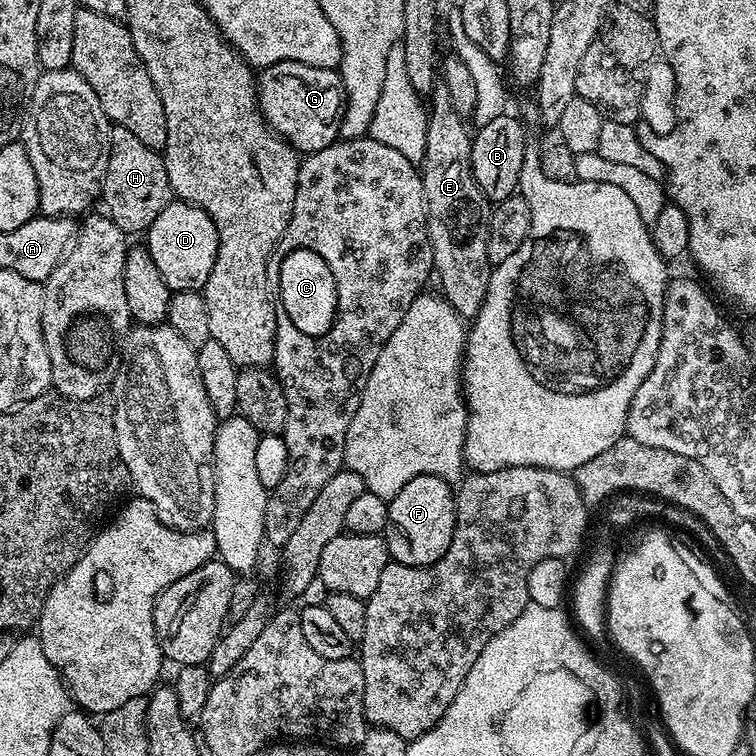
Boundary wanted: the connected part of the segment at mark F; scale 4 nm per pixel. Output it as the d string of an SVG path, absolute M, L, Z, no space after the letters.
M437 476L414 478L406 482L402 490L398 490L394 499L388 501L388 555L395 563L411 568L424 568L427 564L438 562L454 538L455 525L456 498L453 485Z

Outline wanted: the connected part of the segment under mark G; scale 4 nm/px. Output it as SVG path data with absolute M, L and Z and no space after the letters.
M302 62L269 64L258 76L258 107L265 124L287 140L297 153L311 154L335 144L340 136L340 116L344 112L344 82L335 68L306 66Z

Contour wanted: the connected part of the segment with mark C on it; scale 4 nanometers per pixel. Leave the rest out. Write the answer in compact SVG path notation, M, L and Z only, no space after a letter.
M293 247L292 252L288 252L284 256L284 261L280 264L280 273L275 273L274 284L280 287L280 300L278 296L278 308L283 315L287 316L288 321L294 326L298 326L298 330L302 330L302 334L310 334L311 336L321 336L328 332L329 326L336 312L336 283L334 282L334 274L330 274L330 266L326 266L326 262L314 250L306 250L305 248Z

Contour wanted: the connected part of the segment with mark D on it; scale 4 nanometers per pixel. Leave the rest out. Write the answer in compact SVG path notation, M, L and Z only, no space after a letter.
M173 202L160 211L154 218L154 222L146 229L146 249L154 266L158 268L158 274L162 276L162 282L166 286L178 292L187 292L203 285L213 266L213 258L216 256L217 238L214 222L200 208L194 204Z

